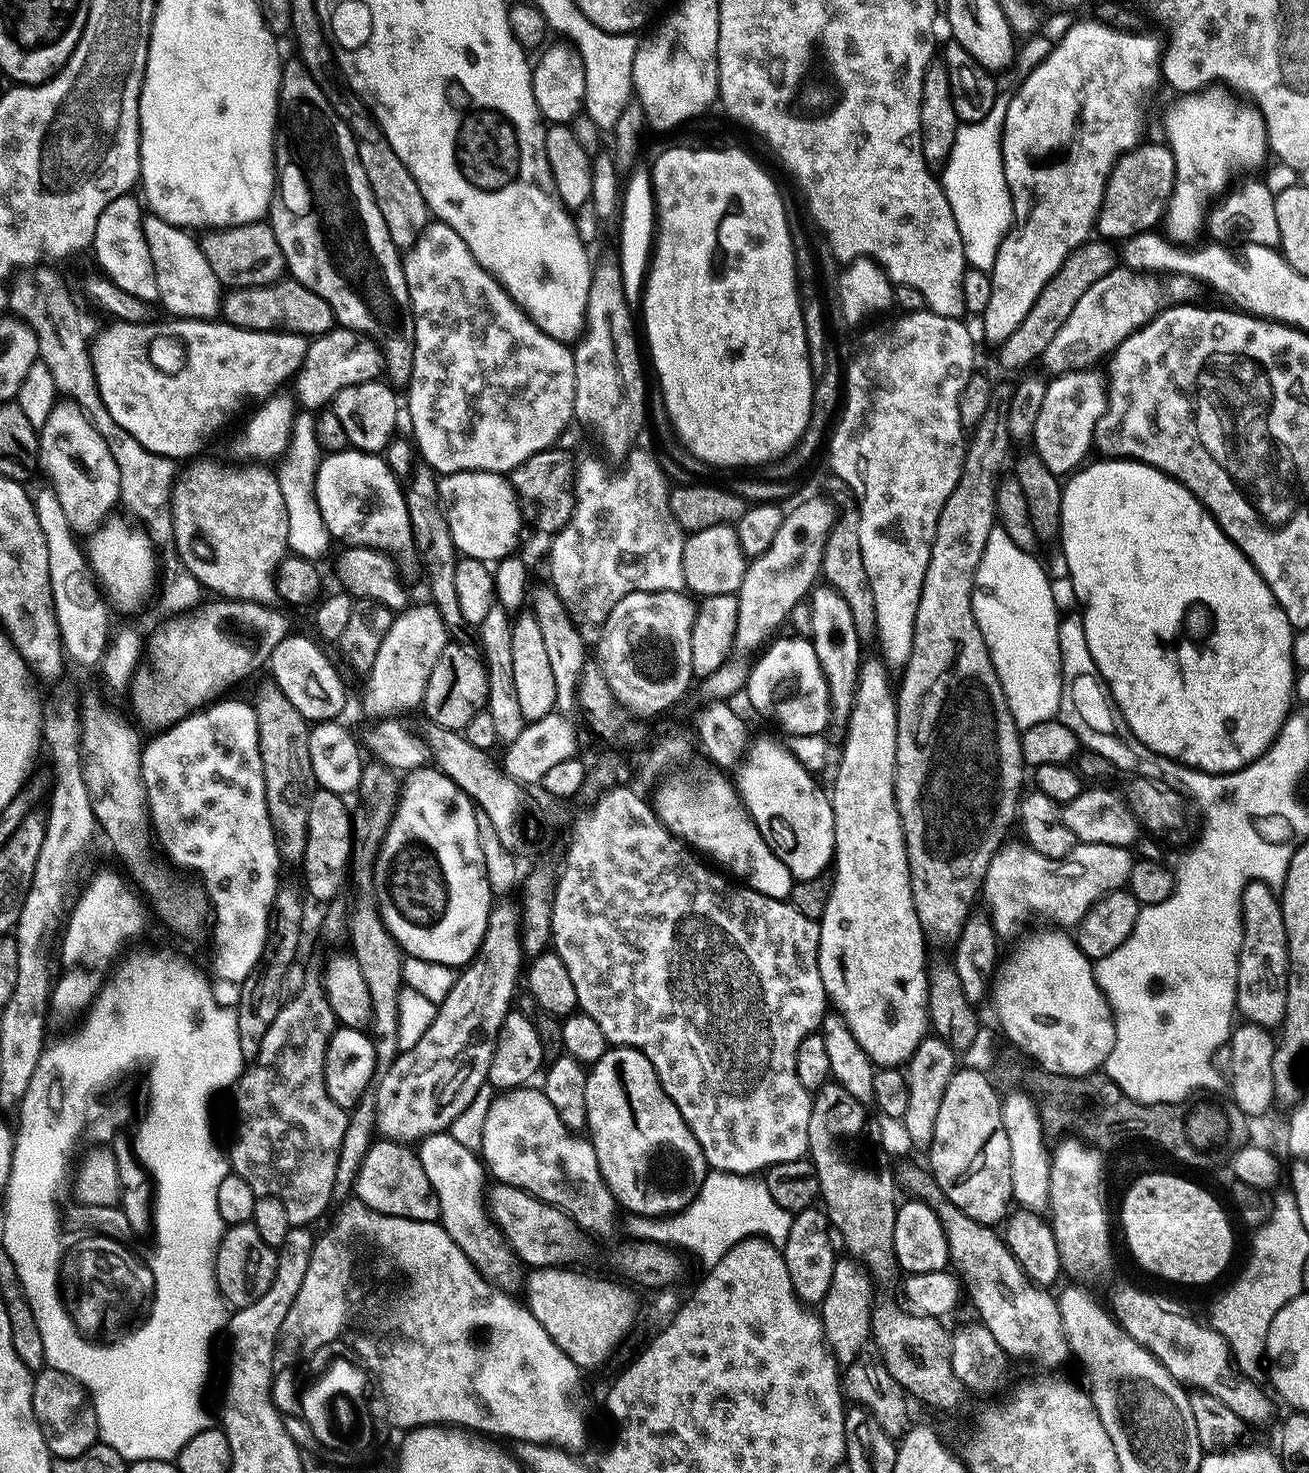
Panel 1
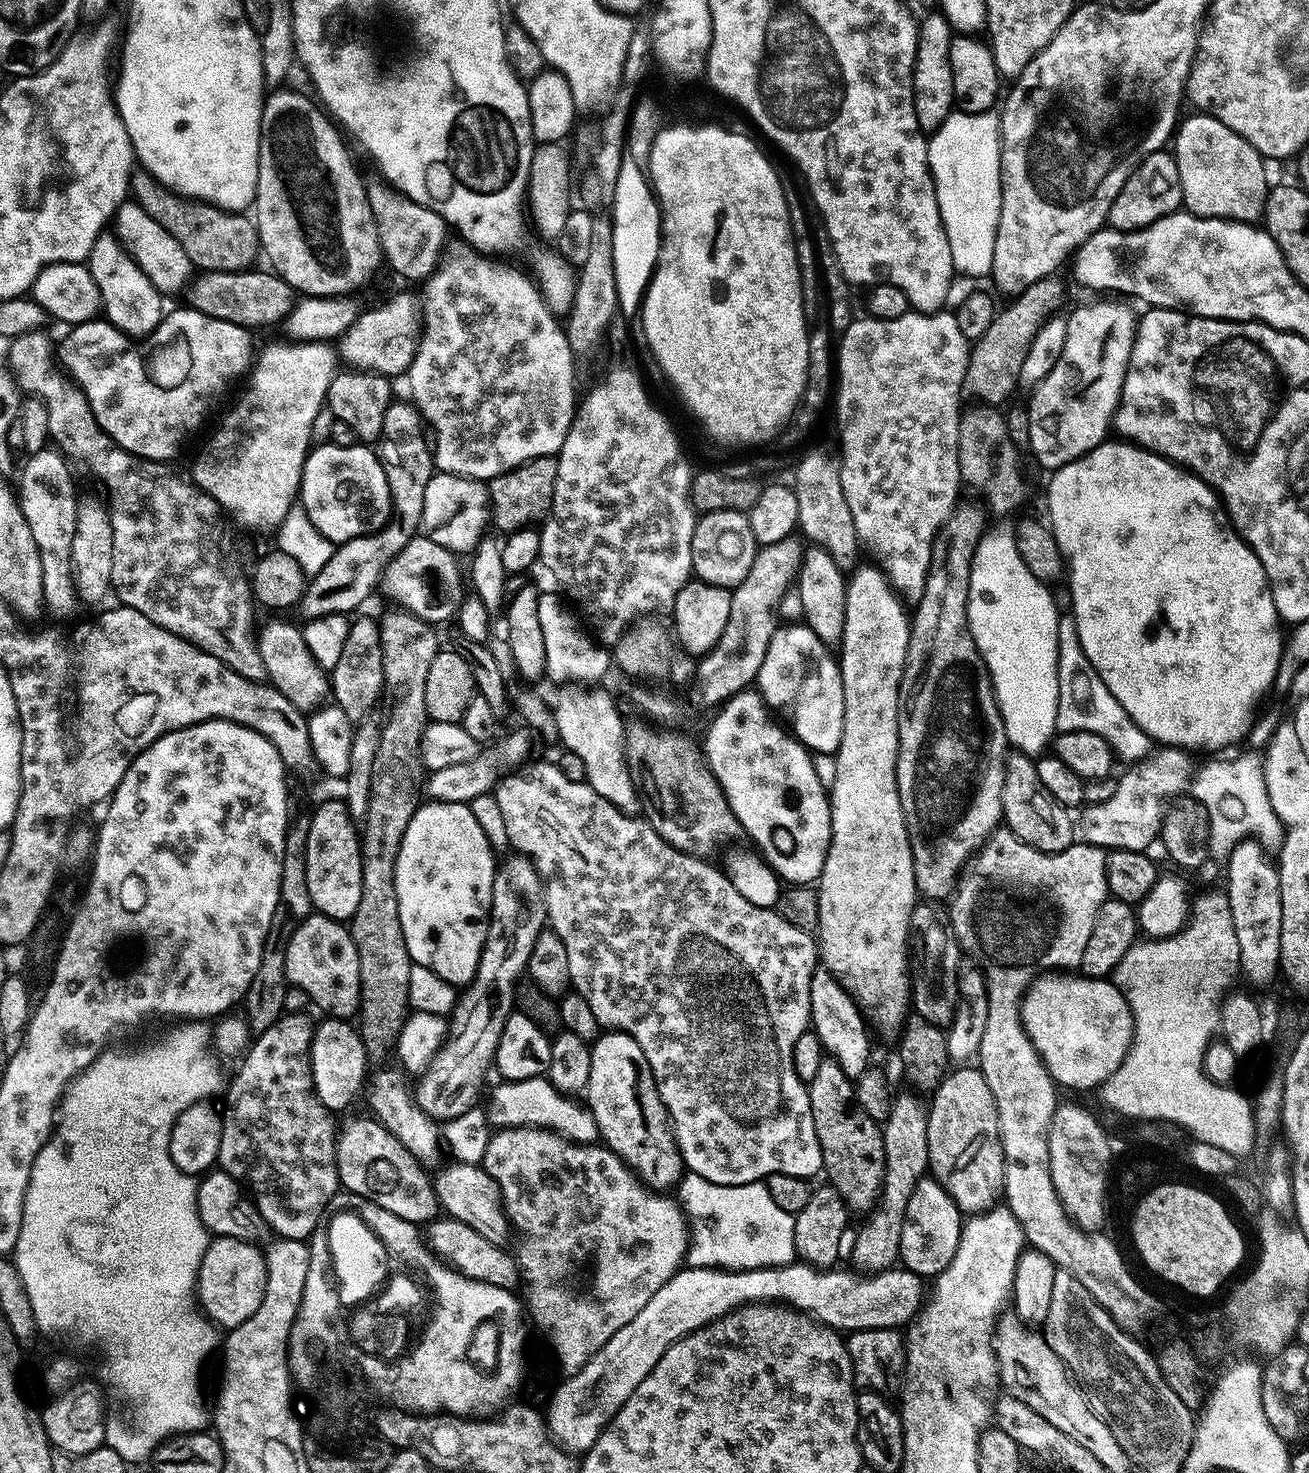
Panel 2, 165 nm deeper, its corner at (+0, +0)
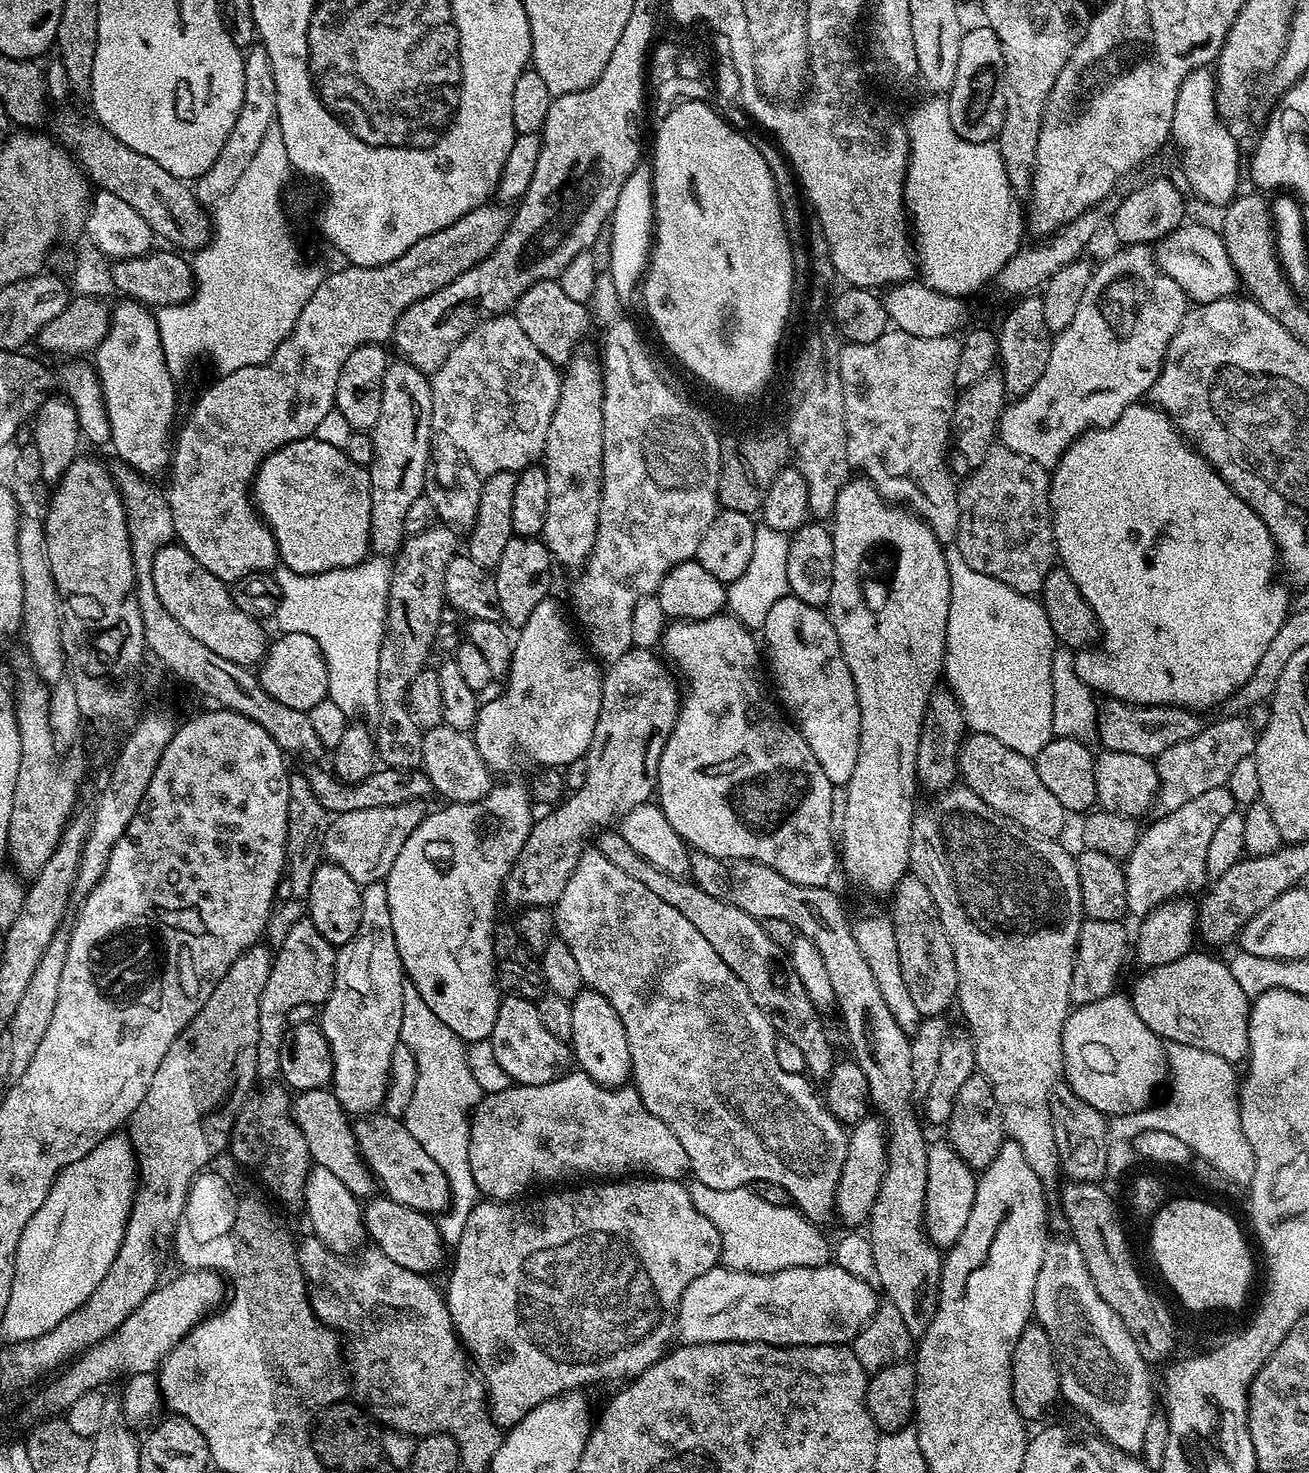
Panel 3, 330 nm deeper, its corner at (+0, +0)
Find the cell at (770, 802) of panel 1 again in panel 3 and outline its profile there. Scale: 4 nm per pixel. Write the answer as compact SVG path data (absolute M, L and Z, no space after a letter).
M731 614L711 616L705 620L672 620L665 627L664 636L659 642L659 647L664 648L663 659L677 673L680 671L688 675L688 684L692 689L686 692L683 697L676 725L662 750L662 758L658 762L654 796L659 803L662 814L666 814L666 822L670 822L670 826L674 826L674 830L684 839L689 849L704 852L715 860L757 860L760 864L778 870L778 874L782 874L782 878L786 878L790 882L798 882L798 886L823 888L833 883L831 881L832 875L838 872L838 848L834 843L834 831L831 828L831 794L834 791L834 786L830 782L830 778L826 778L826 774L822 774L822 766L818 766L818 758L814 758L814 750L810 750L800 729L782 711L781 705L774 699L766 680L766 685L764 685L764 680L760 677L762 648L757 637L755 640L752 636L755 636L753 629L747 628L737 616Z

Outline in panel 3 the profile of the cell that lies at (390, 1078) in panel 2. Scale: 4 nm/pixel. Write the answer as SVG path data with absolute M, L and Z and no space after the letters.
M387 883L363 885L360 893L362 919L354 938L336 948L334 982L318 1012L318 1023L332 1055L330 1090L345 1112L356 1118L375 1113L384 1103L390 1058L400 1044L402 990L406 983L398 942L394 942Z

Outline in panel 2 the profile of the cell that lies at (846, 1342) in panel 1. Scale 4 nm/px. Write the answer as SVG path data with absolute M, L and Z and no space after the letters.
M915 1091L893 1095L890 1114L882 1122L884 1133L884 1184L880 1188L880 1197L874 1207L867 1213L868 1221L856 1228L857 1238L851 1263L857 1269L877 1273L890 1269L900 1260L902 1246L902 1226L906 1222L906 1206L910 1202L910 1194L914 1194L914 1186L925 1179L928 1167L928 1104L915 1096Z

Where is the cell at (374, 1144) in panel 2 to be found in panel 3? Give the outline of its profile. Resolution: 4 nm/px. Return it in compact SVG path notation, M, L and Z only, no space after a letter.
M315 1088L296 1092L292 1101L292 1116L306 1138L306 1146L310 1150L315 1167L330 1170L330 1174L334 1174L334 1178L338 1178L338 1182L342 1182L342 1186L346 1186L346 1190L350 1190L358 1198L371 1197L377 1191L378 1181L361 1158L356 1145L353 1121L331 1090Z

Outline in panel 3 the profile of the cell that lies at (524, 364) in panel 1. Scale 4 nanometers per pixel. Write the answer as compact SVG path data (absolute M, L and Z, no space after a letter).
M497 314L473 324L472 329L462 338L462 342L458 342L458 346L454 346L454 350L450 350L450 358L446 358L446 362L442 362L442 366L438 366L438 370L431 373L430 379L432 381L433 429L439 435L441 432L464 455L461 456L463 463L473 467L480 477L493 476L499 472L519 474L524 469L533 467L543 457L546 446L546 430L550 430L550 418L554 418L554 406L558 406L562 372L557 365L550 362L550 358L546 358L546 354L542 354L542 350L538 350L538 346L534 346L534 342L530 342L530 338L526 338L526 330L522 330L522 326L518 326L515 315Z

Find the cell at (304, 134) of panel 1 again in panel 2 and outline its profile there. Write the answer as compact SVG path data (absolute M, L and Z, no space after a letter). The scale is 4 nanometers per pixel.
M273 91L265 99L260 119L260 169L254 201L256 239L262 256L297 293L347 296L355 293L355 288L362 287L382 264L376 219L368 205L368 188L344 145L345 137L326 115L325 109L311 95L284 91Z

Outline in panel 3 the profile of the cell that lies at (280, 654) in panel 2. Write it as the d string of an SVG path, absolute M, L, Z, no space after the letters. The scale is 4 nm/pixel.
M179 542L162 546L154 558L152 567L155 593L158 602L166 606L166 614L202 642L202 646L214 650L218 658L226 658L230 664L240 664L243 668L251 669L264 659L266 639L261 621L255 620L250 614L242 614L238 606L234 606L234 598L229 585L219 580L202 562L198 562L182 547Z

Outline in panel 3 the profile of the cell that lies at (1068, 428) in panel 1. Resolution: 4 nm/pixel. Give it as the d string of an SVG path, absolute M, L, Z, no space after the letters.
M1130 244L1096 264L1089 284L1082 294L1070 326L1055 333L1050 350L1050 362L1042 370L1042 378L1030 394L1013 399L1005 407L998 425L1001 445L1026 458L1036 460L1052 470L1064 457L1064 451L1084 432L1093 428L1108 428L1131 404L1143 401L1151 393L1154 382L1164 369L1166 350L1178 334L1190 301L1188 296L1156 265L1153 249L1147 244Z

